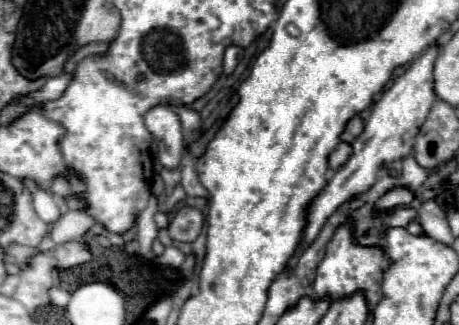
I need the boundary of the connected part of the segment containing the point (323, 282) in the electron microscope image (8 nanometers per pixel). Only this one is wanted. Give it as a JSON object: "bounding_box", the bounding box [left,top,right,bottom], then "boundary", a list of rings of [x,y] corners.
{"bounding_box":[312,222,388,308],"boundary":[[[348,222],[342,228],[338,228],[334,238],[328,242],[326,258],[320,262],[316,270],[312,290],[316,292],[318,298],[322,298],[322,294],[330,294],[330,298],[340,298],[340,296],[352,294],[354,290],[364,290],[366,300],[370,302],[370,308],[374,308],[382,300],[380,284],[382,284],[382,274],[386,266],[388,266],[388,258],[380,248],[360,248],[352,242],[352,230]]]}

